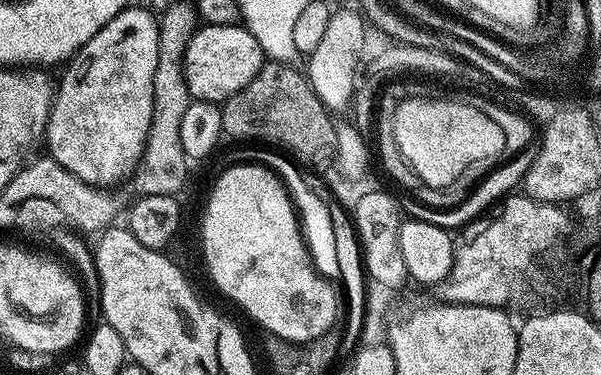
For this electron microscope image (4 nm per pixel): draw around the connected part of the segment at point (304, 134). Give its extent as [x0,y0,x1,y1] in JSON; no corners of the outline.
[222,61,338,173]

